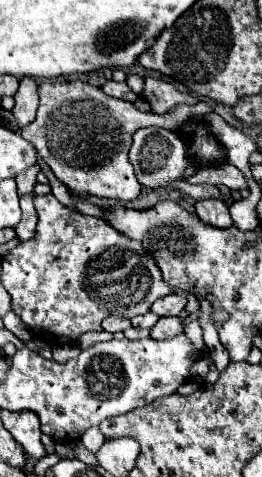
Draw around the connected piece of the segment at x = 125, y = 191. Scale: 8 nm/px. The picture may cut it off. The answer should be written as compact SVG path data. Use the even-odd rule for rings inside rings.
M80 79L40 83L38 95L40 105L36 119L20 131L22 137L36 147L38 155L42 155L52 173L70 191L116 201L134 201L140 195L140 183L128 159L132 135L138 129L156 125L176 131L186 117L204 117L212 113L212 107L202 101L192 107L176 107L176 111L170 111L168 115L142 113L132 103L108 97L100 87Z

